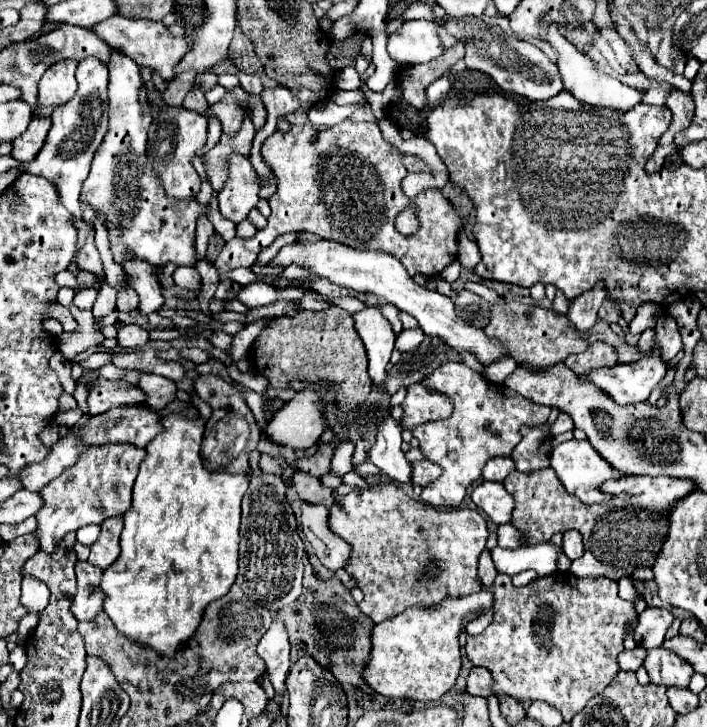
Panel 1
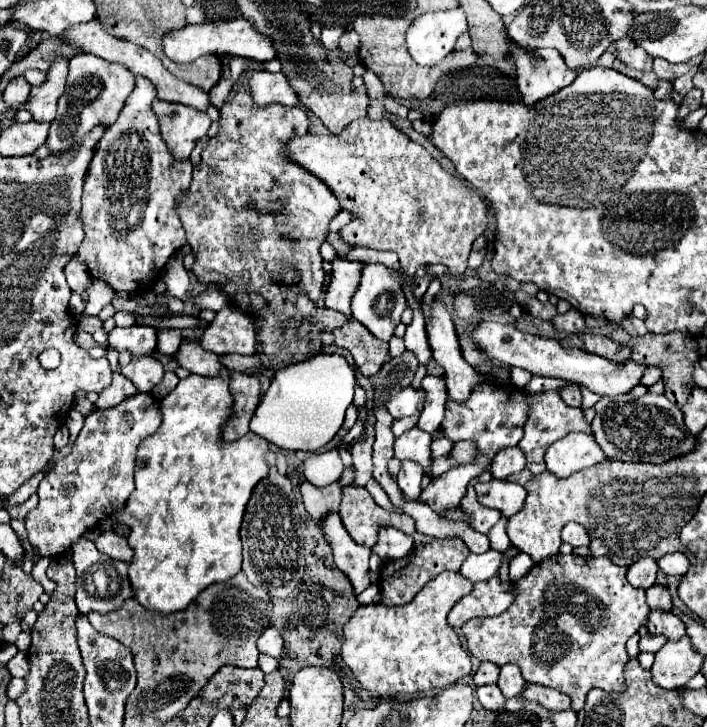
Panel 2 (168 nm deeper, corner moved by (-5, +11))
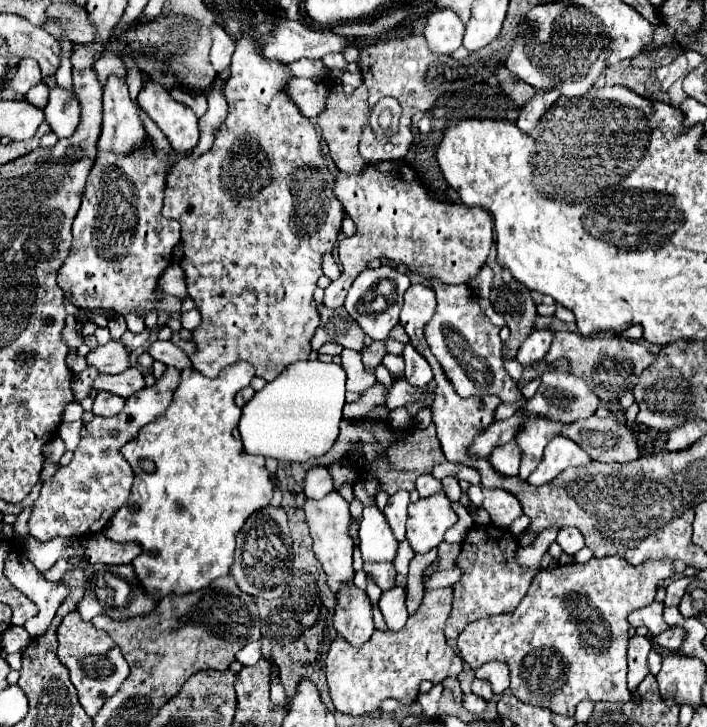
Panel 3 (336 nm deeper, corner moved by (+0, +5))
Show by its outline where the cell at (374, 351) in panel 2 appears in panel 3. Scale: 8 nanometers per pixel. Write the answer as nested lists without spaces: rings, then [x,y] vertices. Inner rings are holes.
[[[373,342],[373,346],[369,346],[361,352],[363,364],[369,366],[369,368],[375,368],[377,364],[381,364],[385,354],[387,354],[387,344],[385,342]]]

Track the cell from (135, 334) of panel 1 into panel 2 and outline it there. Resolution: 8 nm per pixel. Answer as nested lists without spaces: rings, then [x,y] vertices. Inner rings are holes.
[[[134,324],[130,328],[114,328],[108,338],[110,348],[130,350],[132,356],[142,356],[156,346],[156,328]]]

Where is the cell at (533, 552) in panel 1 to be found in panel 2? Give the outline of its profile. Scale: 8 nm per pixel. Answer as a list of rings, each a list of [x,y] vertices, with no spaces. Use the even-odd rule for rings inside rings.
[[[488,550],[484,554],[470,554],[462,568],[460,574],[466,576],[472,582],[480,582],[480,580],[490,580],[492,576],[498,574],[500,566],[504,564],[506,554],[504,552],[496,552],[496,550]]]

